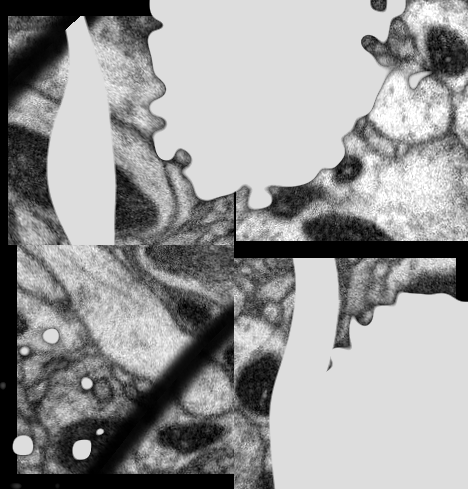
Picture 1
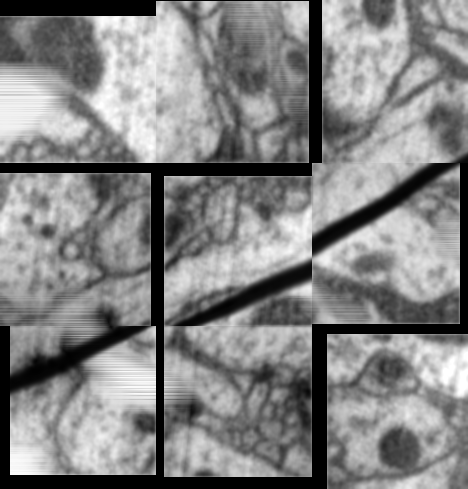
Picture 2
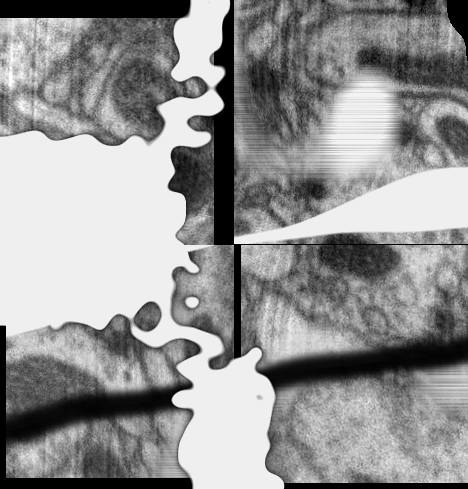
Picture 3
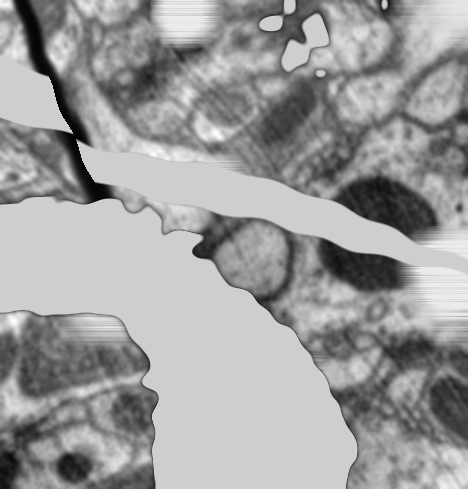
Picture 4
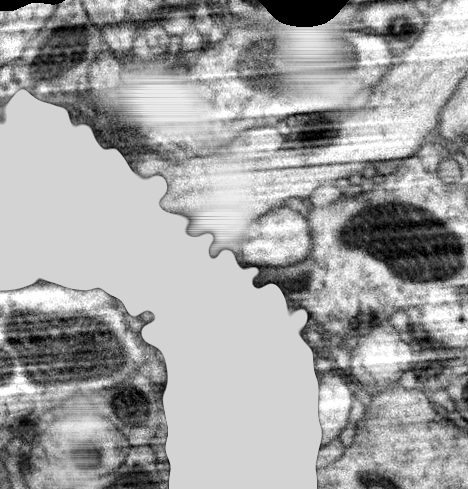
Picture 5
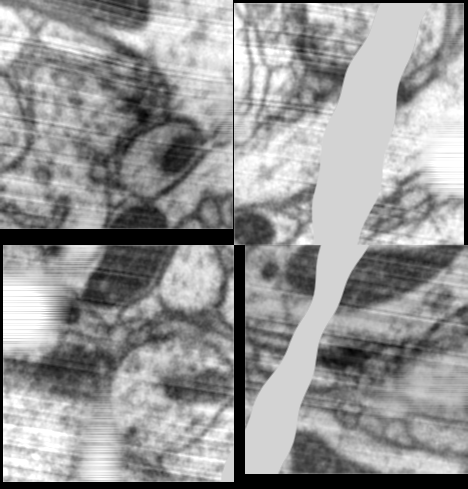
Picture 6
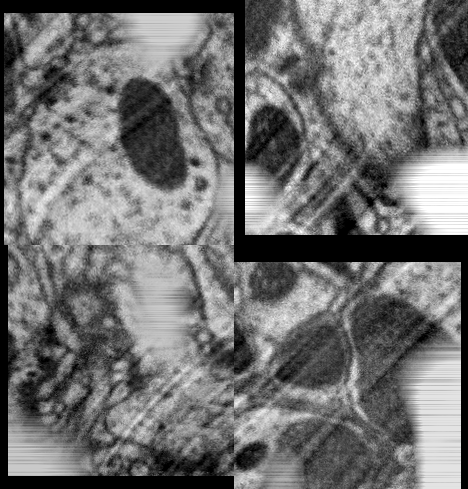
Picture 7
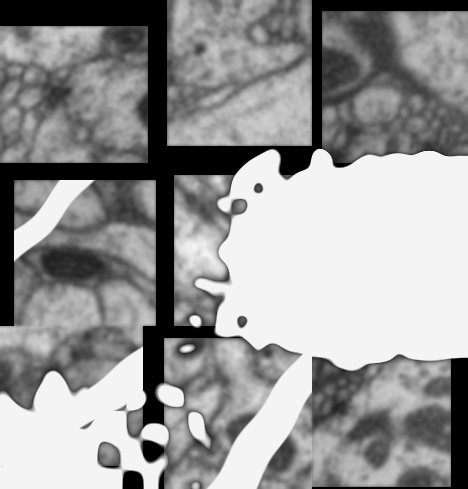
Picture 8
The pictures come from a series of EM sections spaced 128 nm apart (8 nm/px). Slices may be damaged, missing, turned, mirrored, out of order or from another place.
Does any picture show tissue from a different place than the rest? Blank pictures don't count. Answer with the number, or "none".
7

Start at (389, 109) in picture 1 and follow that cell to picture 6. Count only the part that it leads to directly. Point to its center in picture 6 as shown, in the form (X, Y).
(192, 282)

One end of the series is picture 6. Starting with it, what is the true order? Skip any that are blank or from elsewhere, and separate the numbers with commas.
6, 2, 8, 3, 4, 5, 1

